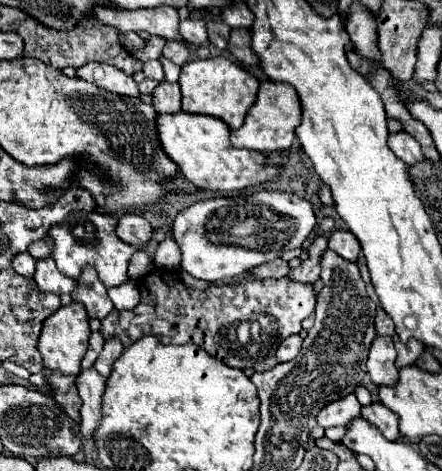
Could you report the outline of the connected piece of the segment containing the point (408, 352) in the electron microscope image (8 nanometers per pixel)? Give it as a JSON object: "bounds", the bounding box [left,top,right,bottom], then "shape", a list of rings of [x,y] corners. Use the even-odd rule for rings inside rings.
{"bounds":[394,339,424,369],"shape":[[[394,339],[394,347],[398,351],[398,359],[396,359],[396,367],[402,369],[402,367],[408,367],[408,365],[414,365],[416,359],[422,355],[424,347],[422,343],[418,343],[416,339],[410,339],[408,343],[400,343],[398,339]]]}

